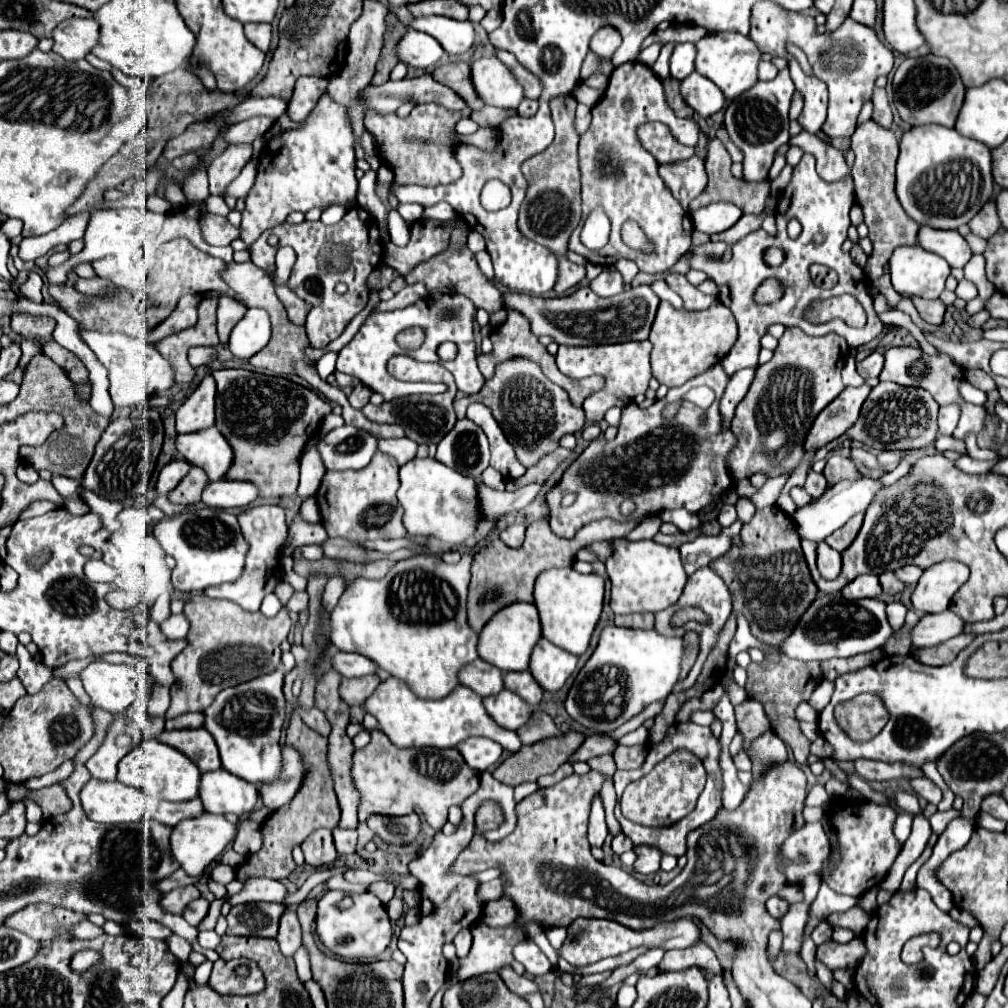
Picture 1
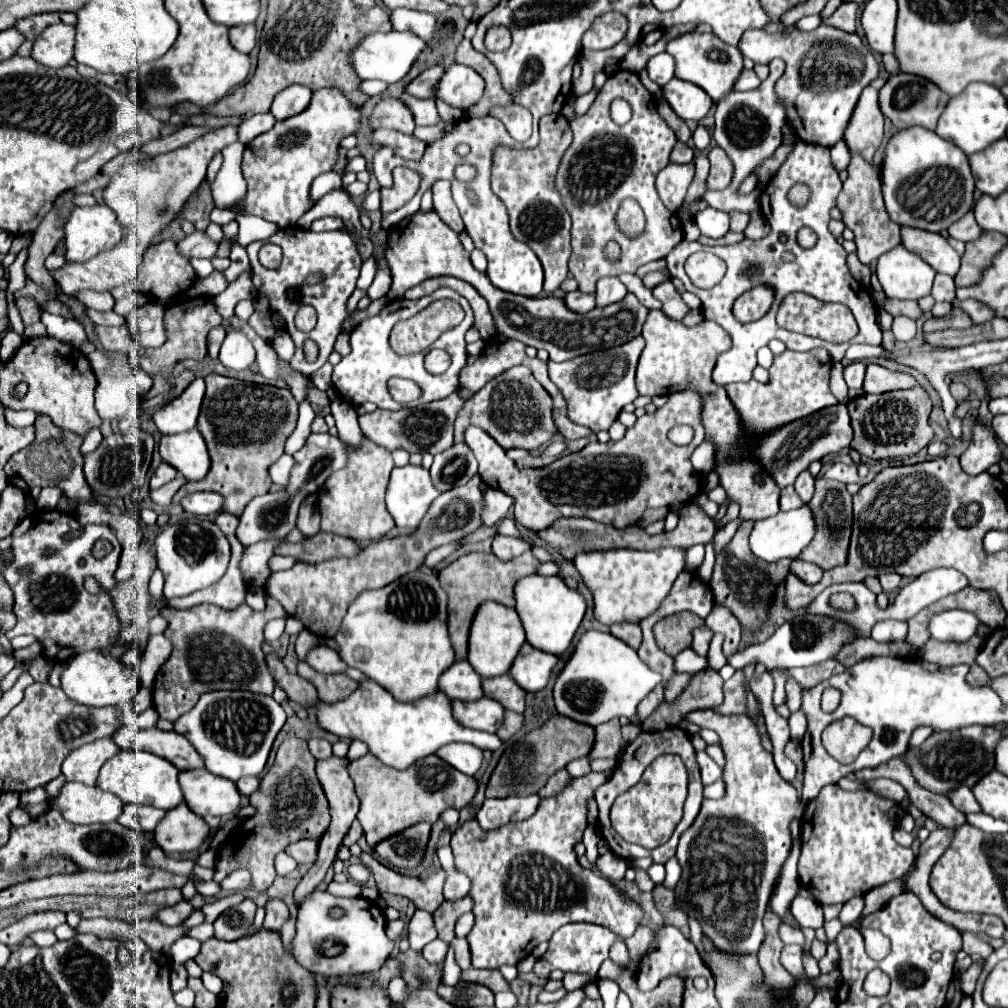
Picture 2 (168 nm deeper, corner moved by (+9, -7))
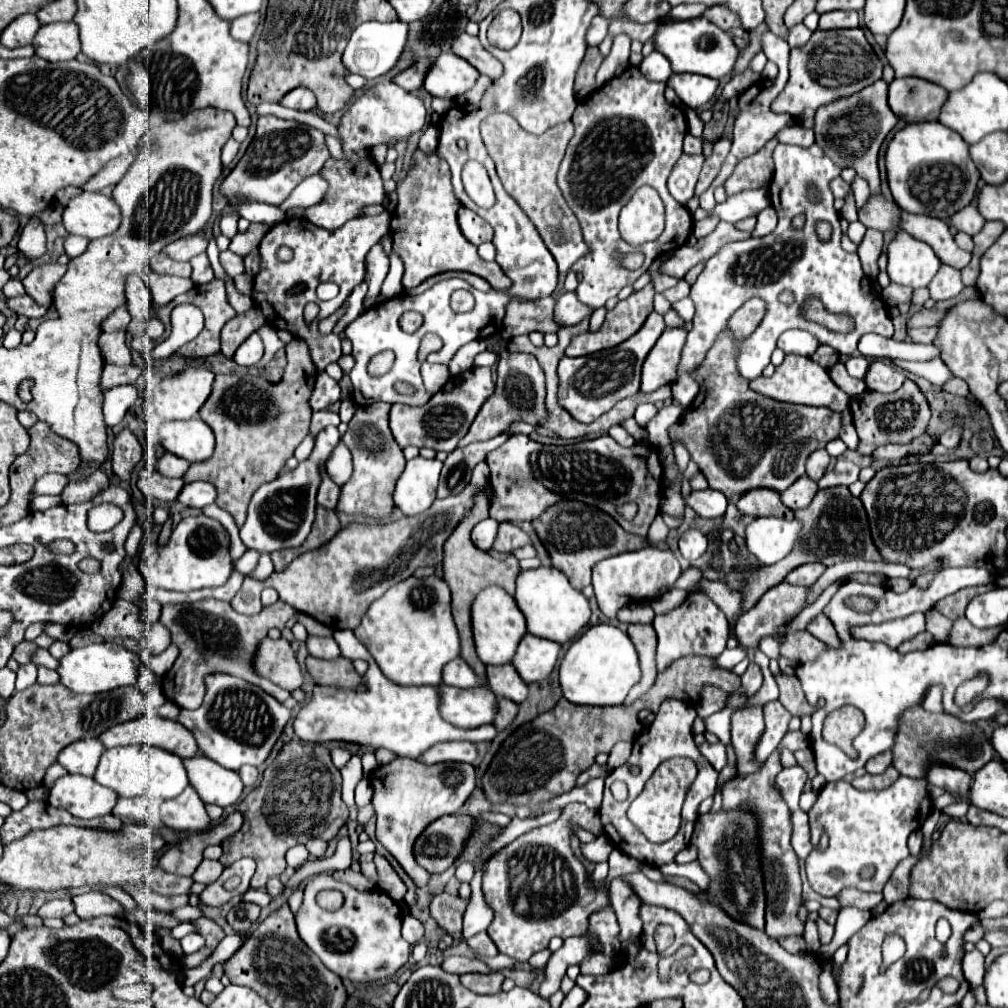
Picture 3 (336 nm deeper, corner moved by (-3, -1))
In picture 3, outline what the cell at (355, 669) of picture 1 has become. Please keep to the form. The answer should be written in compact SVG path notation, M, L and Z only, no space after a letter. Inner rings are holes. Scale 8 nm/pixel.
M309 636L307 638L307 650L311 656L315 658L323 658L323 660L335 660L341 656L337 642L329 636L329 638L317 638L317 636Z

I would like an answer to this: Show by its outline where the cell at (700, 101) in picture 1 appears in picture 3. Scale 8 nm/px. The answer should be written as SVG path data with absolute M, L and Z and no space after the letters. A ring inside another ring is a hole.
M673 74L667 84L677 92L677 96L683 100L685 106L693 110L707 108L717 92L719 82L707 76L697 74Z

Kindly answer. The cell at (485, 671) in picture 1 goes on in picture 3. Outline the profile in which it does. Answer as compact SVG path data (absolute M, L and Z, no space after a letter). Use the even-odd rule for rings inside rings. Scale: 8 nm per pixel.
M455 658L443 668L443 684L455 688L479 688L483 686L483 678L463 660Z

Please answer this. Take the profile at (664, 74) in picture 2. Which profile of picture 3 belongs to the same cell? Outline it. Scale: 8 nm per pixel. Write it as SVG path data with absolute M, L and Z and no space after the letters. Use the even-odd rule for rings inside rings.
M657 50L643 58L643 62L639 64L639 70L643 70L643 74L647 74L647 78L651 78L655 82L667 82L669 76L673 74L671 62L667 60L667 56L663 56Z

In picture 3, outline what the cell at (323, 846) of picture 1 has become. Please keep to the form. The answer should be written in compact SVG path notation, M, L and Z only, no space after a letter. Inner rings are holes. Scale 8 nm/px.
M311 838L311 840L307 840L307 842L305 842L305 848L309 850L309 854L311 854L311 856L321 858L321 856L325 854L325 850L327 850L327 842L325 842L325 840L321 840L321 838Z

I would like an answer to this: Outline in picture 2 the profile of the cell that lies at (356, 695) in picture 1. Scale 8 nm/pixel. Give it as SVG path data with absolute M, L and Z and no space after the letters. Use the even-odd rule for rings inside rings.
M299 662L297 664L297 674L305 680L309 680L317 692L319 692L319 698L321 700L327 700L327 702L337 702L337 700L345 700L349 694L353 694L357 690L357 682L351 680L349 676L345 674L333 674L333 676L327 676L327 674L321 674L321 672L315 672L309 664L305 662Z

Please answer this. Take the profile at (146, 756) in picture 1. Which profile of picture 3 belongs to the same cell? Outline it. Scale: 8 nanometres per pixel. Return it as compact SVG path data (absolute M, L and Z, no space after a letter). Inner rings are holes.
M153 746L107 748L93 778L99 784L115 790L119 796L155 796L163 800L179 796L189 786L183 760L177 754Z

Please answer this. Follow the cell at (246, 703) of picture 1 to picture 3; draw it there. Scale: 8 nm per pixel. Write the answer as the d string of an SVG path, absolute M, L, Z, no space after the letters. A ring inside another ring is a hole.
M211 674L205 678L205 686L205 702L197 710L181 710L177 720L195 734L199 750L217 764L229 770L239 770L245 764L261 766L289 722L291 710L259 686L235 676Z

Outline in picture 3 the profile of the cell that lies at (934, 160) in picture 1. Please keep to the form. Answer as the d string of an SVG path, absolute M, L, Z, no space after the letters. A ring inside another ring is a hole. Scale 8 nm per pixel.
M941 122L907 124L893 136L885 162L889 188L901 210L941 220L949 220L955 212L971 204L981 178L969 156L969 144Z

